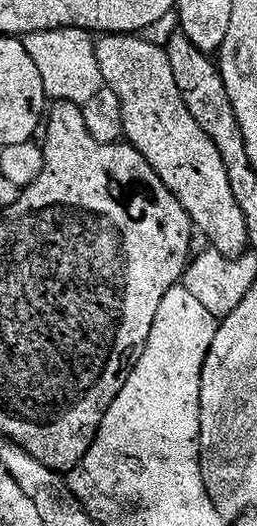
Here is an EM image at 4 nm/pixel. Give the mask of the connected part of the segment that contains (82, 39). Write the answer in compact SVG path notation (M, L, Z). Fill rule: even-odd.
M47 30L26 34L22 38L22 50L34 70L40 75L41 85L49 97L58 103L73 102L84 107L104 88L106 81L96 57L94 38L85 31Z

